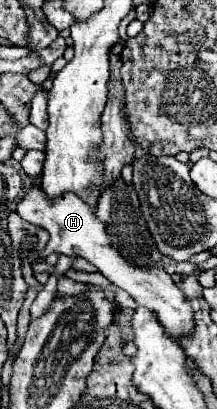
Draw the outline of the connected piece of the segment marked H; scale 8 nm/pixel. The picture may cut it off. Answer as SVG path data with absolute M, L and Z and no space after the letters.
M37 176L31 182L29 192L17 202L17 214L21 218L25 218L27 222L45 228L51 234L45 250L41 252L41 256L37 258L36 262L43 262L53 252L65 254L65 256L73 256L73 258L85 258L91 264L95 264L99 268L99 272L111 284L115 284L115 286L123 288L125 292L129 292L139 306L145 306L151 312L155 312L157 320L163 324L165 330L173 332L173 336L181 338L183 334L189 334L193 330L193 308L191 308L189 300L185 298L185 294L171 280L171 276L165 270L137 268L137 266L129 264L113 248L111 236L109 236L105 224L95 216L95 210L89 208L79 196L65 194L65 196L59 196L57 200L49 200L45 196L43 188L41 188L41 176Z

